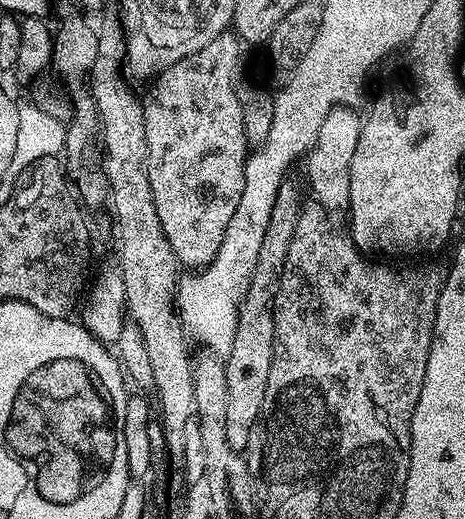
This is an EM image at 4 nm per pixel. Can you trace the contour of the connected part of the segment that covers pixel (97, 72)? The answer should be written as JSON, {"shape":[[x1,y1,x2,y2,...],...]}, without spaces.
{"shape":[[118,18,107,19,97,31,97,57,91,66,89,86,91,96,97,105,99,126,101,128,101,151,107,156,103,159,101,170,107,177,109,207,115,210,115,223,119,226,119,263,117,270,123,275,125,285,126,314,141,329,141,337,145,337,145,349,149,352,149,366,153,368,154,394,159,395,159,407,163,410,161,429,165,433,167,455,175,465,182,464,185,453,184,428,185,421,195,411,195,389,192,377,193,359,187,353,189,336,183,330,183,322,179,320,175,305,177,290,177,260,169,245,169,237,165,237,165,229,161,229,161,221,157,217,157,205,153,201,153,189,149,185,147,172,147,146,145,145,144,104,133,92,127,91,129,86,125,78,123,60,127,57,127,37,123,33,123,24]]}

